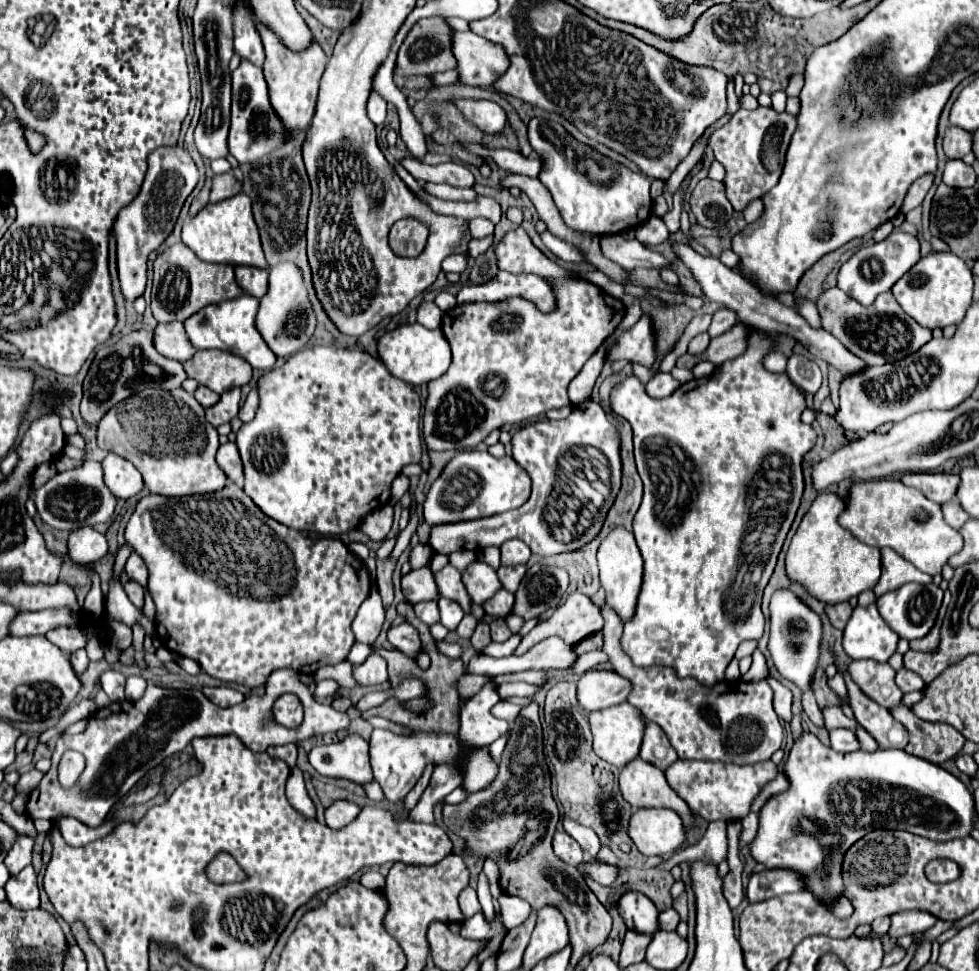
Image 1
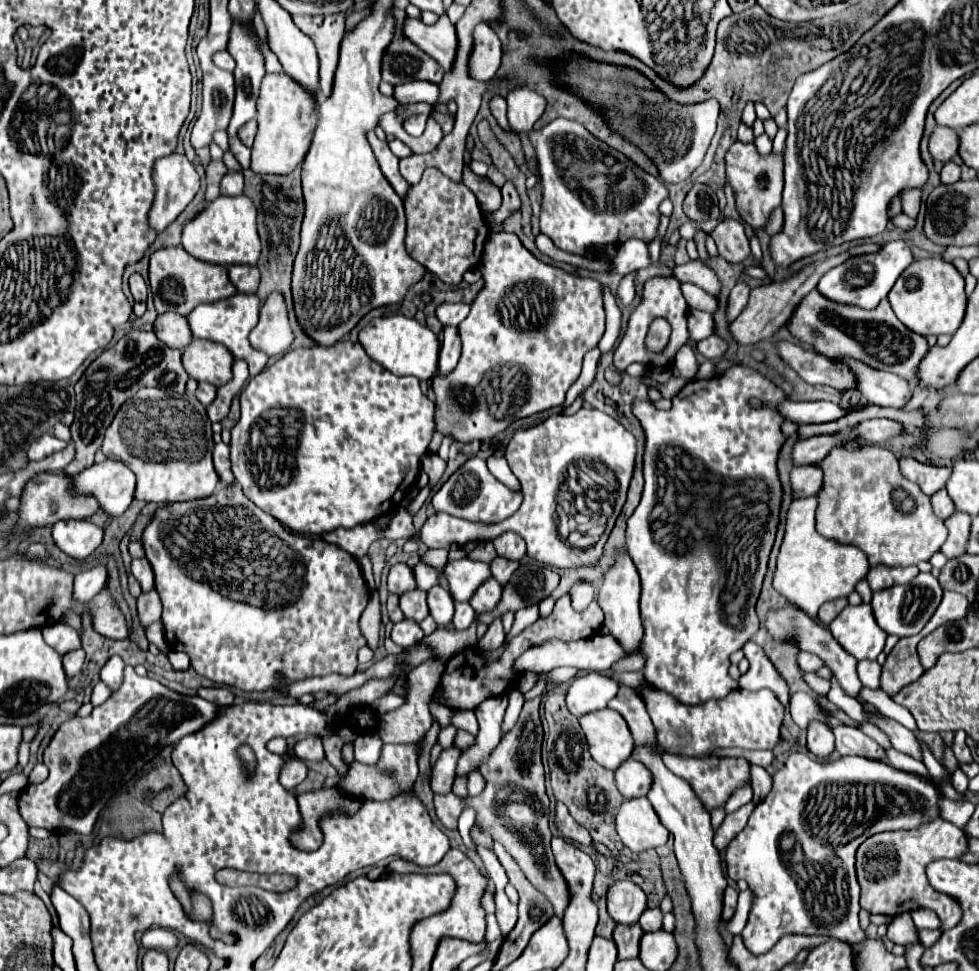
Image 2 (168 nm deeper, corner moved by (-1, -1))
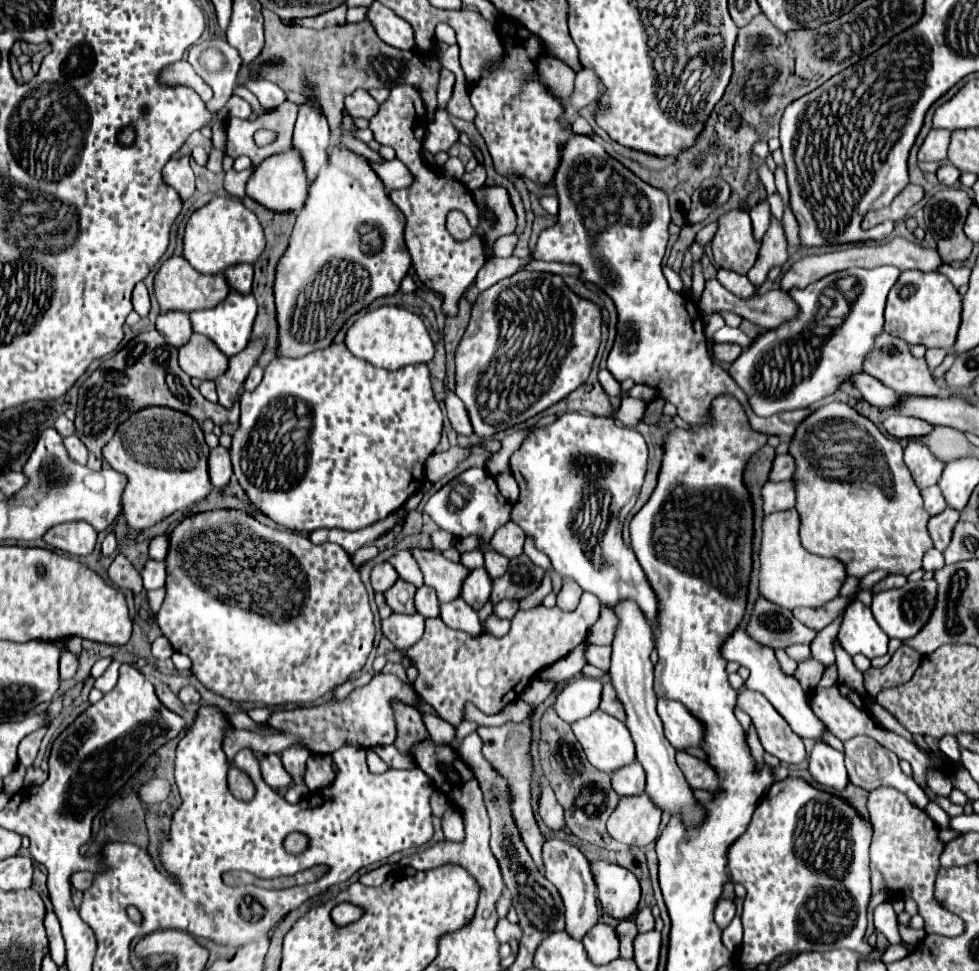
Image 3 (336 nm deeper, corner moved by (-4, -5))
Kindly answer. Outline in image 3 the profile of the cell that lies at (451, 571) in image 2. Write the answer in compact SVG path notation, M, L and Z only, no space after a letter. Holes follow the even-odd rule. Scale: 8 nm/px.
M412 550L412 556L416 556L416 562L424 572L424 584L438 592L442 604L460 596L470 568L466 568L462 562L452 562L434 550Z

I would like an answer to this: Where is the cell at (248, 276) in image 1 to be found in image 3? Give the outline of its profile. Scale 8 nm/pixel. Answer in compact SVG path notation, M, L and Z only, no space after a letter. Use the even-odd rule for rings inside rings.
M236 264L236 266L230 266L226 272L224 272L228 284L232 290L236 292L242 292L242 294L248 294L252 290L252 276L254 276L254 270L252 270L252 264Z

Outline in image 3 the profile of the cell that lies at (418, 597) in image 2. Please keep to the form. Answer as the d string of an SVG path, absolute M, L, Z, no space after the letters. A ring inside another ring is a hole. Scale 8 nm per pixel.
M398 580L396 586L392 586L392 590L388 590L386 602L388 606L398 612L398 614L416 614L416 606L414 606L414 596L416 596L416 586Z

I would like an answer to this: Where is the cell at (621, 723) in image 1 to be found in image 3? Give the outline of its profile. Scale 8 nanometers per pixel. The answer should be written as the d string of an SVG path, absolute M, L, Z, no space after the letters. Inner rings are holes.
M602 710L574 722L572 726L586 758L602 772L616 772L618 768L634 762L634 744L628 728Z

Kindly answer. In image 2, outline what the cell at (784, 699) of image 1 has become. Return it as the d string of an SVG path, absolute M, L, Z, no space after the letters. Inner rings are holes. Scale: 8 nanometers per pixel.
M791 752L785 766L773 776L773 788L761 800L747 826L725 850L727 876L745 880L753 892L753 908L741 934L751 954L769 952L785 934L819 934L851 946L865 942L859 926L859 882L855 874L855 852L869 836L885 830L907 830L939 816L937 786L919 776L905 774L885 762L867 758L839 758L829 762L813 760L807 752Z

